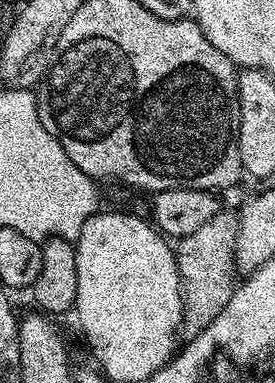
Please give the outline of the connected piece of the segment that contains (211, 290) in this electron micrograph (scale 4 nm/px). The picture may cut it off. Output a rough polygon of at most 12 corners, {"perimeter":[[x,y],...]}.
{"perimeter":[[219,210],[177,240],[180,331],[194,339],[228,305],[238,216]]}

